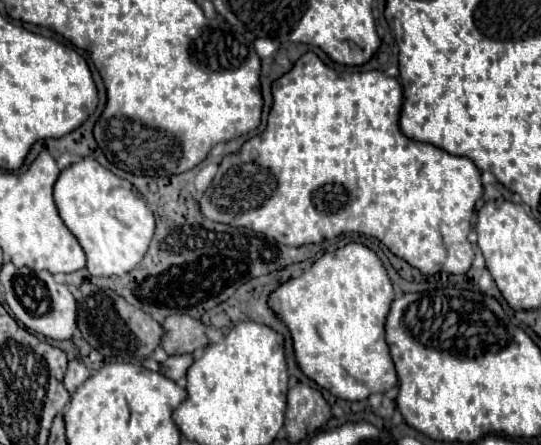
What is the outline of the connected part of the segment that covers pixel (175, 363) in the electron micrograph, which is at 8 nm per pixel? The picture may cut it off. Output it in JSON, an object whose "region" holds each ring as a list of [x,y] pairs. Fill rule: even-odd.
{"region":[[[171,355],[171,357],[167,357],[165,363],[161,363],[163,375],[173,381],[179,381],[181,377],[187,375],[187,369],[191,367],[193,361],[195,361],[193,355]]]}

